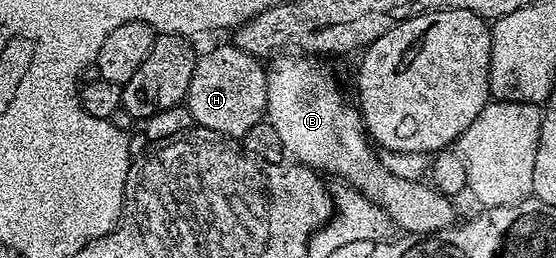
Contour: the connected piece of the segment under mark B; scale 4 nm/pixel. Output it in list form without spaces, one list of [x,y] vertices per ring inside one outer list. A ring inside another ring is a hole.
[[[281,54],[267,65],[266,122],[282,138],[285,153],[295,163],[306,164],[324,174],[329,172],[347,187],[361,192],[388,215],[395,227],[397,224],[401,228],[401,233],[421,237],[453,227],[458,220],[452,205],[455,203],[431,183],[396,176],[383,159],[376,157],[377,149],[364,126],[359,107],[344,101],[344,92],[336,85],[335,78],[324,72],[316,60],[319,59],[304,54]]]

